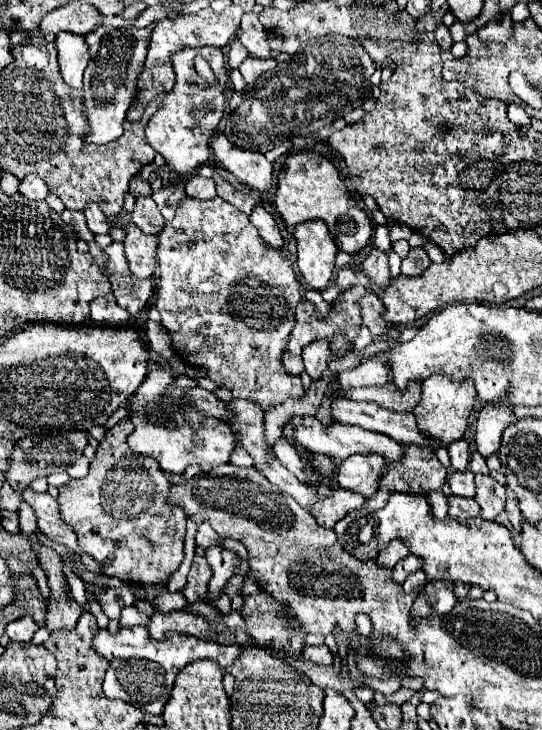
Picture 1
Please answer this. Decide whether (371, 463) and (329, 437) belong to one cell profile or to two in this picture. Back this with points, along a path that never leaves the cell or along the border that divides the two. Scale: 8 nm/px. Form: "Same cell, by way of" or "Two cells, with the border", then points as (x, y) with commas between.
Two cells, with the border (339, 463), (342, 463), (346, 458), (354, 454), (365, 453), (380, 454), (386, 462)

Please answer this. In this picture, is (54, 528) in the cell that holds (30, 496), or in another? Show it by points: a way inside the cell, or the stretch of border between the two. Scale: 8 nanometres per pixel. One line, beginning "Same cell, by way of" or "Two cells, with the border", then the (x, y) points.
Same cell, by way of (40, 512)

